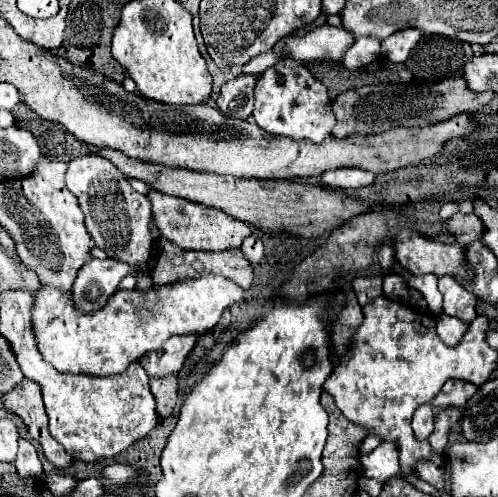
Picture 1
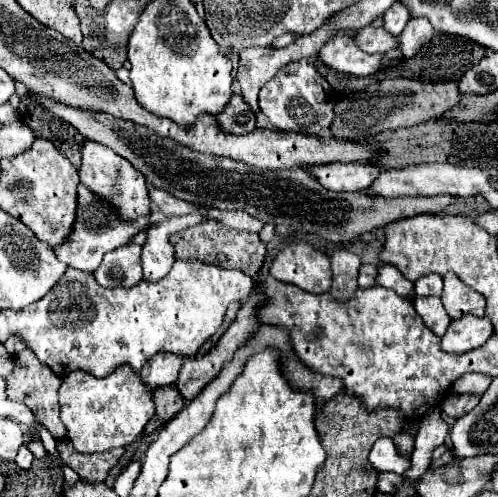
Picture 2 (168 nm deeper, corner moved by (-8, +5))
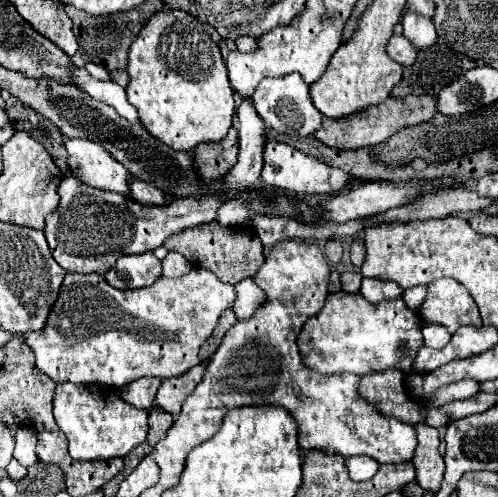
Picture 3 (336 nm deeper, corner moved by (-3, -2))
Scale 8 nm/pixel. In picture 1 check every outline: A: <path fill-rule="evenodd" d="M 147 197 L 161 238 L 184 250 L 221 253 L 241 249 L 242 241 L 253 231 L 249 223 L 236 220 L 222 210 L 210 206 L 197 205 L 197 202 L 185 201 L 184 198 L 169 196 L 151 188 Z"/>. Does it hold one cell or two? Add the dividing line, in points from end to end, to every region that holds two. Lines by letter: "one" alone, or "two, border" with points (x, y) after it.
A: one

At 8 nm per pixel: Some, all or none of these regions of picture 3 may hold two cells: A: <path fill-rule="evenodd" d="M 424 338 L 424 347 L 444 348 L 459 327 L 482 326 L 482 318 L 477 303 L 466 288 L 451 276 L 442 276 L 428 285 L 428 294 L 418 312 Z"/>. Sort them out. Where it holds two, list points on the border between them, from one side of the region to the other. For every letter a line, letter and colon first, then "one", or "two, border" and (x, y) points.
A: two, border (422, 326), (426, 322), (436, 322), (442, 325), (451, 335)

